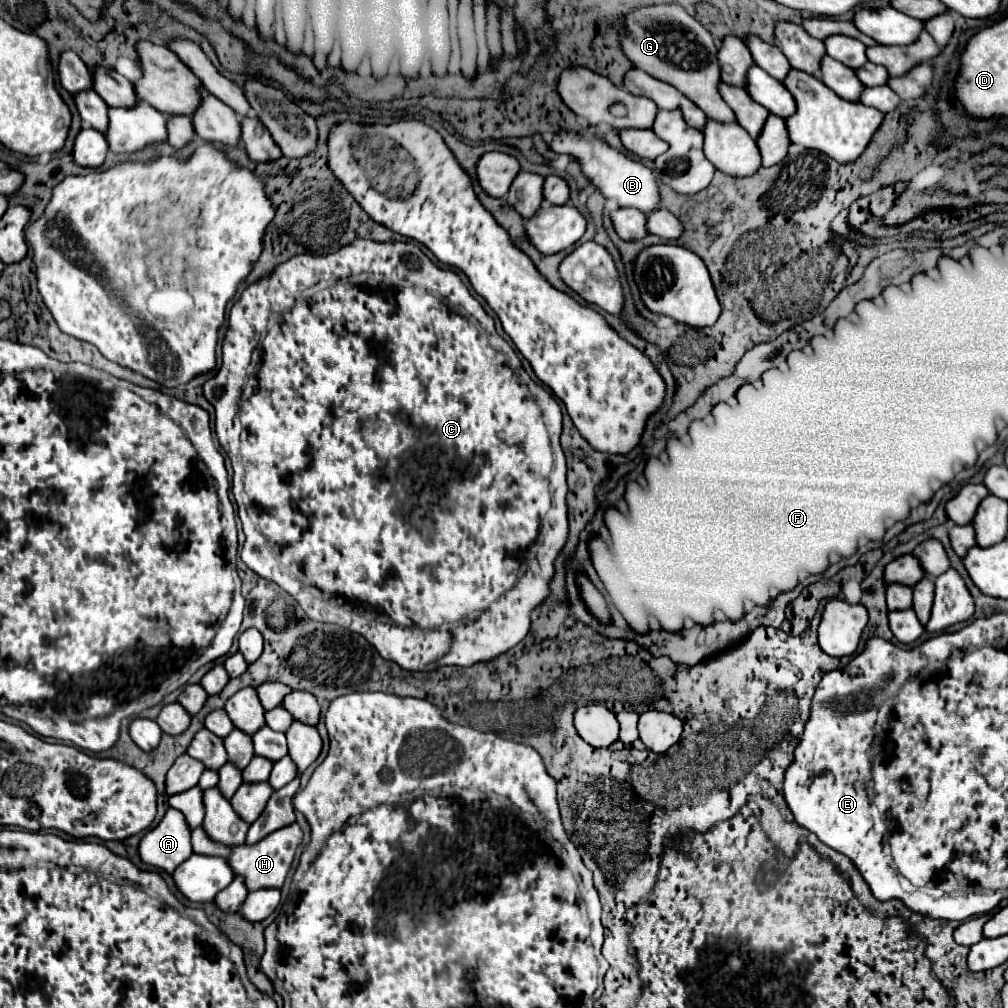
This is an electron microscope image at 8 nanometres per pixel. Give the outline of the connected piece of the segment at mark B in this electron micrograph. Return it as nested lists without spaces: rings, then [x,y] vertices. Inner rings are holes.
[[[560,131],[550,141],[550,147],[556,153],[574,155],[580,161],[580,165],[582,165],[582,173],[592,181],[592,185],[606,199],[616,201],[620,207],[634,207],[634,209],[640,209],[646,215],[652,213],[652,209],[660,209],[662,207],[656,173],[650,167],[646,167],[644,163],[634,161],[634,159],[626,157],[624,153],[612,149],[608,143],[598,141],[598,139],[586,139],[586,137],[576,135],[576,133]]]

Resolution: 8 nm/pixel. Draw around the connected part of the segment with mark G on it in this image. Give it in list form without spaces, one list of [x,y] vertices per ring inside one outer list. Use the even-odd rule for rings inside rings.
[[[654,5],[642,7],[626,17],[628,37],[624,41],[624,53],[634,65],[660,81],[668,81],[692,99],[704,113],[716,121],[738,123],[728,103],[720,97],[720,65],[716,61],[716,45],[712,35],[690,17],[680,5]]]

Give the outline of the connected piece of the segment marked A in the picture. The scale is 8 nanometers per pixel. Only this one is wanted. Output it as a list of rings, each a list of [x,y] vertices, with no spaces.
[[[170,807],[162,821],[142,837],[138,849],[142,861],[172,873],[192,855],[190,833],[192,829],[188,829],[184,815]]]

